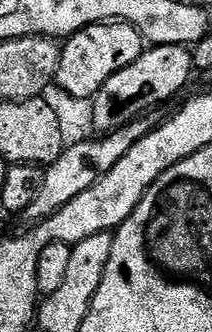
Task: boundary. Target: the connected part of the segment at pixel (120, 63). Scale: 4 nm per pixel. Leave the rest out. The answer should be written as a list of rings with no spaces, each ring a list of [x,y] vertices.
[[[100,21],[96,25],[88,25],[63,42],[55,88],[58,87],[62,92],[87,102],[95,97],[98,91],[102,91],[102,83],[106,83],[110,75],[118,75],[122,67],[130,67],[130,63],[134,63],[134,59],[138,59],[138,55],[142,55],[145,48],[143,35],[130,23]]]

